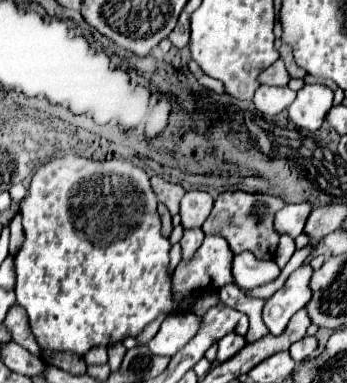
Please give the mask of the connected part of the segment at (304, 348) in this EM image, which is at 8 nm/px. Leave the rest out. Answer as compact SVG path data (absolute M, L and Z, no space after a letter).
M305 336L289 348L289 354L291 354L291 358L295 358L295 362L303 362L307 356L311 356L315 352L315 348L317 348L317 338Z

